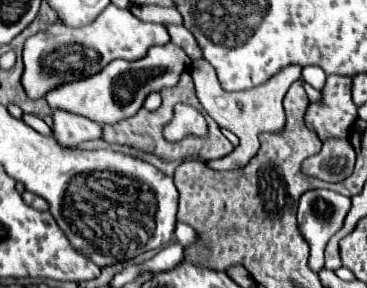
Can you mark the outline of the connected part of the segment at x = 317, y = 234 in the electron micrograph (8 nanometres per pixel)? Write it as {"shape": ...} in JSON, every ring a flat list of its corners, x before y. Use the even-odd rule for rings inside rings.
{"shape":[[312,189,302,193,300,207,298,207,298,227,310,247,310,267,314,271,320,271,324,267,324,249,332,239,332,235,336,235,342,229,348,209,350,209,350,197,344,197,340,193,328,189]]}

